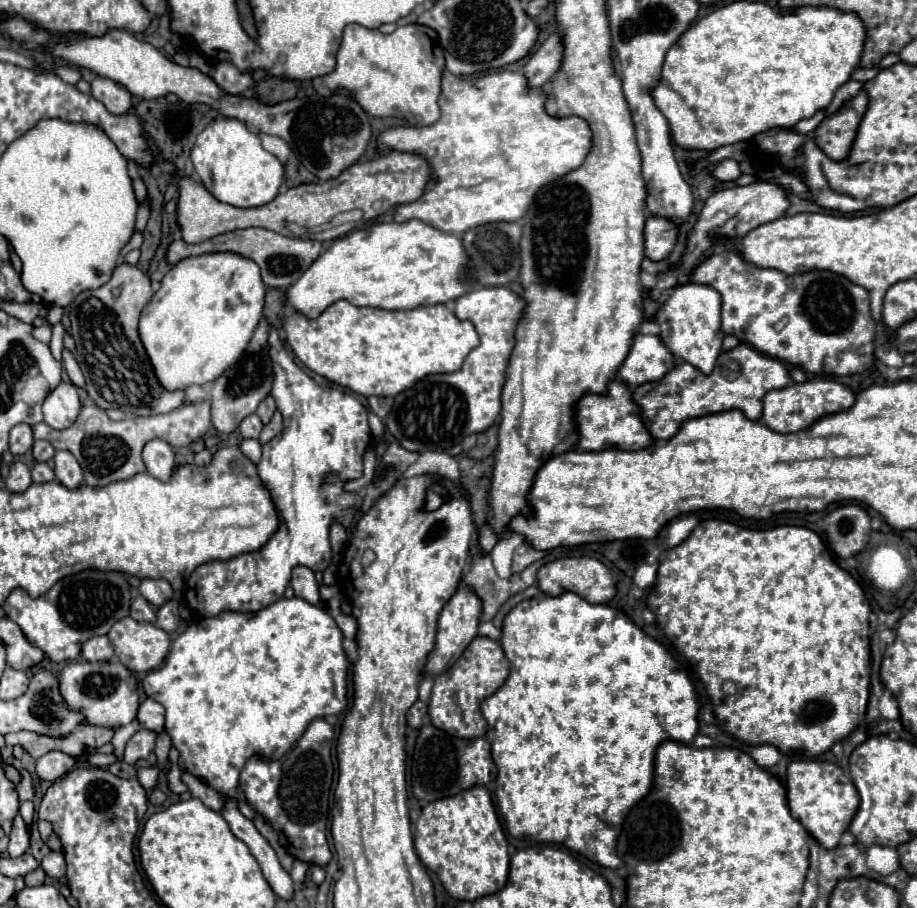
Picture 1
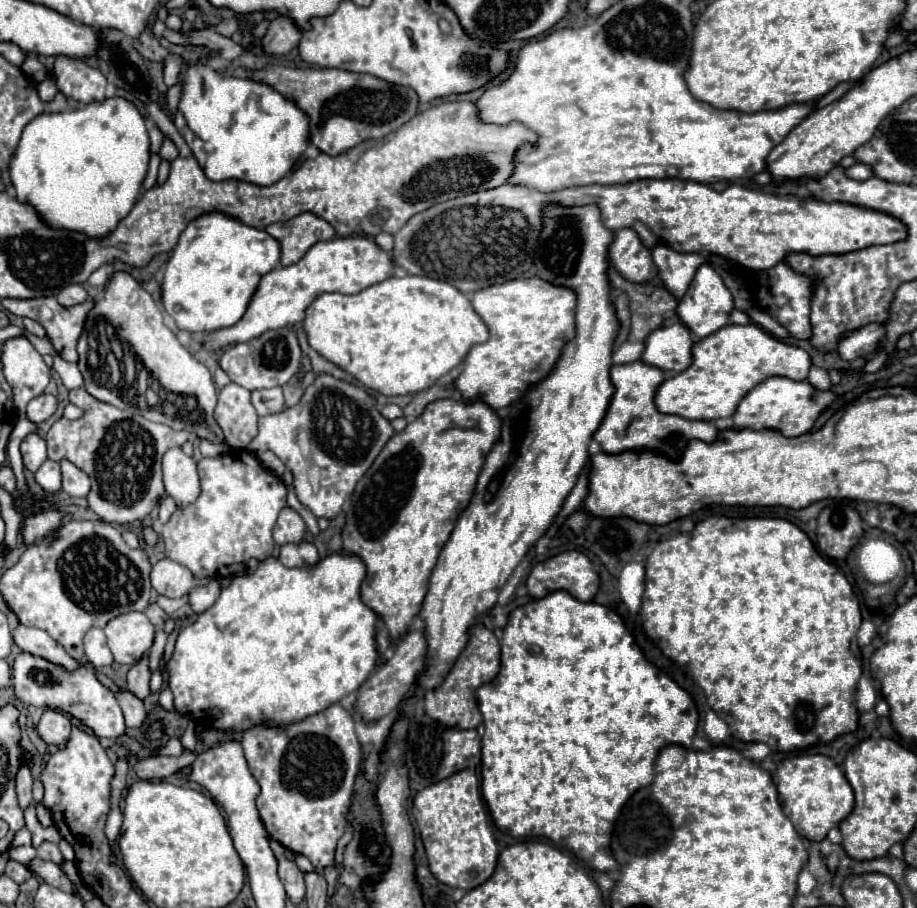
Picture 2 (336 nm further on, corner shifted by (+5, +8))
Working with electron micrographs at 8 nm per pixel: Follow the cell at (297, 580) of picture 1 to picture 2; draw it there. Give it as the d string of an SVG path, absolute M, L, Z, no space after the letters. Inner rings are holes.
M284 508L274 526L274 542L278 546L290 544L290 542L298 544L298 542L302 542L304 534L306 534L304 520L292 508Z

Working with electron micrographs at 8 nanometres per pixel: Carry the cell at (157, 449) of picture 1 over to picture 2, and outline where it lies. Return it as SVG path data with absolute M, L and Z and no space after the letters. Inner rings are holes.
M170 448L164 454L162 472L166 492L178 502L178 506L186 506L198 498L200 482L196 474L196 460L186 456L182 448Z

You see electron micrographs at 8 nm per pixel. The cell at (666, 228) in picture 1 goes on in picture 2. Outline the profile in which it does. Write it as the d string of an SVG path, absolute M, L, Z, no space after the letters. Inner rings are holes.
M630 228L616 232L610 246L610 262L630 282L648 282L658 274L650 248L646 248L638 238L638 232Z

